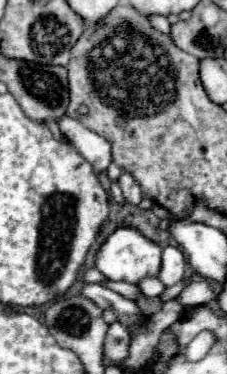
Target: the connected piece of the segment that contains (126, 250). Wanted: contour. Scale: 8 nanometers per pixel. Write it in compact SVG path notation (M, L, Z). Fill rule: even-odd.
M118 226L98 248L96 252L96 264L94 268L100 270L108 280L124 280L130 284L136 284L144 276L156 276L160 270L160 256L162 248L146 238L138 228L132 226Z

